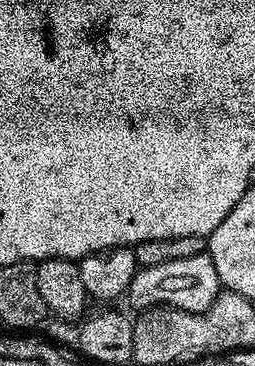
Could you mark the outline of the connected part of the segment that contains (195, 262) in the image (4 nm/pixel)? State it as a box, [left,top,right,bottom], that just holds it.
[126,255,221,312]

